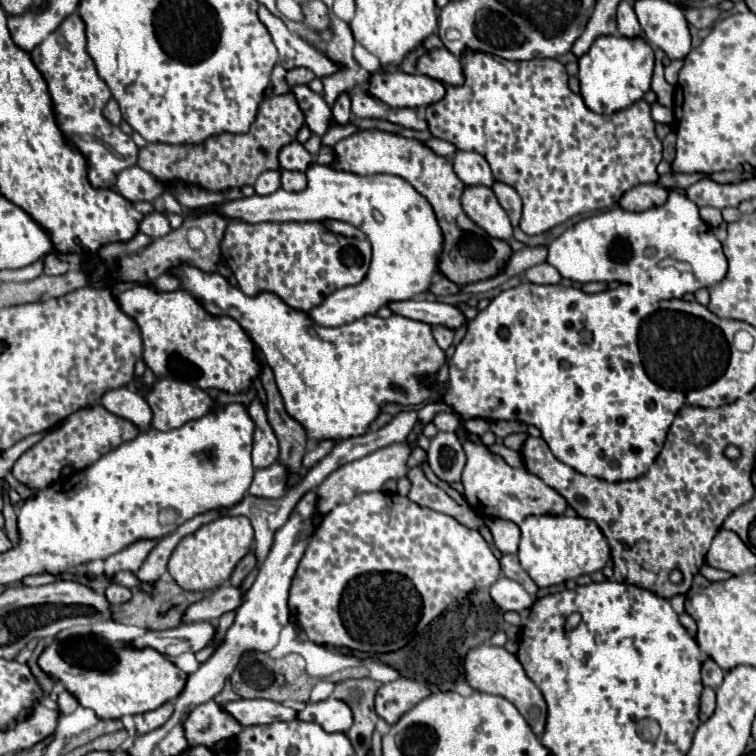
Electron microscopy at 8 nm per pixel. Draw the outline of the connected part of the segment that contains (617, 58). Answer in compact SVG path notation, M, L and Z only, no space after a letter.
M608 35L598 37L592 47L578 59L580 65L580 93L588 109L594 113L616 113L630 107L650 89L654 71L654 51L646 37Z

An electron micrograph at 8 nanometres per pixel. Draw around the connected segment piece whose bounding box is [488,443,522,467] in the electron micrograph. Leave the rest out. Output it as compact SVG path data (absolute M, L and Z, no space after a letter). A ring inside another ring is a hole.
M498 443L490 445L488 449L496 455L500 455L511 467L522 467L522 456L519 452L506 449L504 445L498 445Z

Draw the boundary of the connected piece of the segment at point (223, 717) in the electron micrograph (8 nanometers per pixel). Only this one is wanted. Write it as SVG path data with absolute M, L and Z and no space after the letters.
M208 701L190 711L184 721L184 735L188 745L204 745L214 749L220 741L228 741L242 731L238 721L234 721L216 701Z

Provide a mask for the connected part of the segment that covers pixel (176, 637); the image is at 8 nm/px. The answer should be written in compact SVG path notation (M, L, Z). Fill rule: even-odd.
M210 621L180 623L176 629L148 631L144 637L134 639L132 645L138 649L156 649L164 657L178 657L180 653L198 653L200 649L204 649L212 641L214 631L216 627Z

